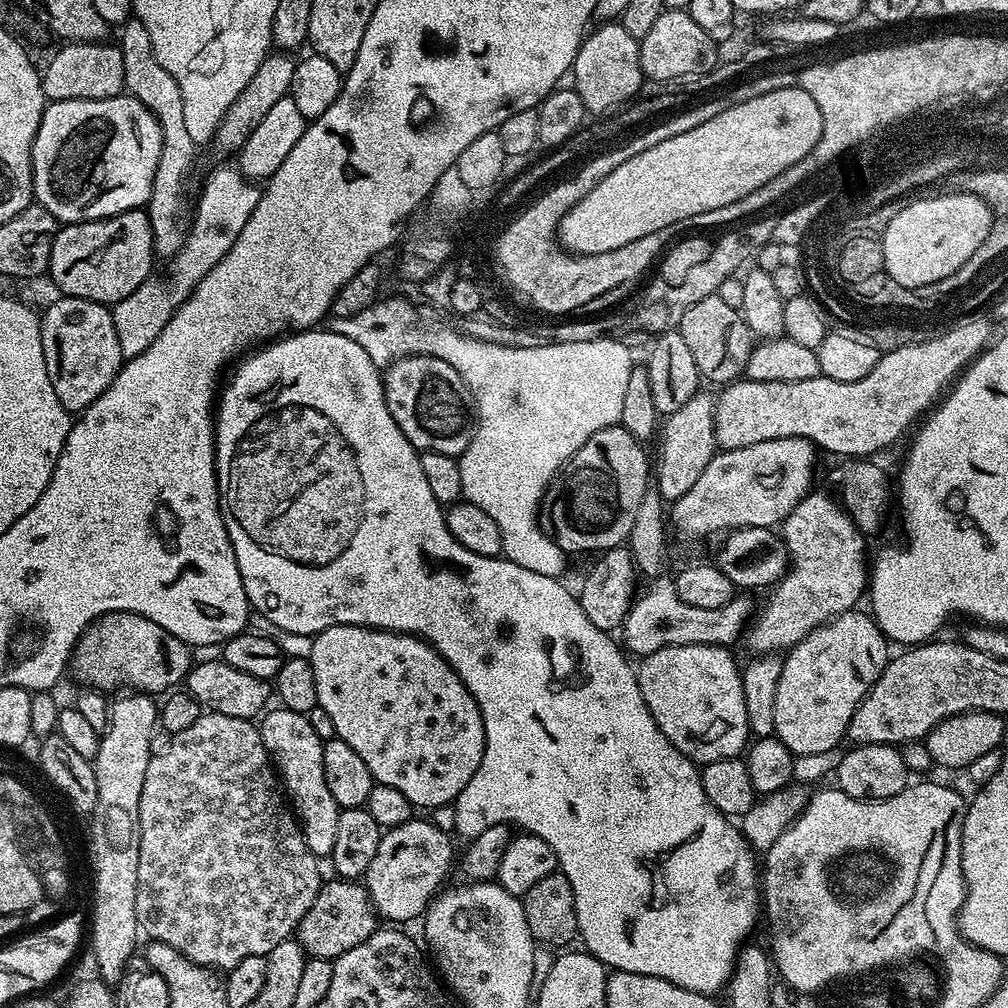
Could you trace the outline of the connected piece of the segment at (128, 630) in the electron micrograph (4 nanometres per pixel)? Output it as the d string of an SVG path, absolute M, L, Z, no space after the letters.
M111 612L89 624L72 649L70 676L88 690L105 694L117 690L135 690L145 694L167 693L185 679L194 663L193 649L183 644L158 622L133 612Z

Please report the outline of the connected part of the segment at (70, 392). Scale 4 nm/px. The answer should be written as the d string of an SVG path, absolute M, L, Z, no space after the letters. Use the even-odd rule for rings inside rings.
M65 295L59 299L40 316L46 374L50 374L50 386L54 386L58 402L62 402L68 412L79 414L114 382L126 357L122 354L122 346L118 346L118 333L114 330L109 305Z

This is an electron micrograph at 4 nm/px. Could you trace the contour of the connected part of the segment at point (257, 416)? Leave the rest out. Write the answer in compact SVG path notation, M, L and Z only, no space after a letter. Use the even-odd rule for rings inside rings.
M305 330L285 334L257 347L255 350L249 351L235 365L237 368L231 369L231 372L233 371L232 377L230 377L230 372L226 383L218 392L218 403L214 408L216 484L220 488L220 509L224 515L226 530L230 534L230 542L234 546L234 558L238 558L238 570L242 574L242 586L246 590L249 605L255 611L257 608L274 627L281 628L282 631L289 632L292 636L311 638L317 632L326 630L330 626L346 626L349 624L350 626L362 626L363 628L382 628L385 632L407 632L409 636L419 636L420 639L426 641L456 671L458 678L462 678L466 688L470 690L474 702L478 702L478 710L482 714L482 726L484 727L482 762L478 762L478 770L474 770L474 778L470 778L470 782L466 782L462 794L458 794L458 798L454 801L454 807L451 809L451 811L453 810L452 820L456 823L457 833L455 832L455 835L457 837L460 835L461 841L467 842L478 838L478 834L482 834L484 828L507 824L523 830L527 835L542 838L542 842L546 842L550 846L550 850L554 850L559 871L563 872L565 878L570 882L570 890L574 890L574 910L580 915L578 936L581 941L584 939L583 947L588 952L596 956L609 969L618 972L637 972L638 974L650 974L654 978L666 978L666 982L674 982L674 986L682 986L686 990L701 992L704 996L716 994L719 988L721 991L727 985L728 979L732 977L736 957L739 956L741 948L751 937L748 935L751 934L756 919L761 919L762 916L762 888L758 883L757 853L752 845L744 839L741 829L729 817L723 816L712 805L710 798L706 798L706 790L702 790L701 769L697 767L693 760L686 758L686 754L682 754L675 748L670 742L670 738L666 738L666 734L662 734L662 730L658 730L658 722L654 722L654 718L646 706L646 698L642 698L642 690L636 681L636 668L624 661L624 656L626 657L625 649L617 641L616 645L609 633L598 630L598 626L594 626L594 622L590 622L590 618L586 618L586 610L582 610L577 593L573 589L571 592L563 584L565 582L563 579L546 574L534 574L534 570L525 570L523 566L518 566L518 562L510 562L500 556L483 557L482 554L476 554L473 550L468 550L466 546L462 546L462 543L454 538L454 535L447 528L445 509L437 505L434 493L430 491L430 485L426 483L426 474L422 474L420 452L408 441L406 434L402 434L402 430L398 430L398 422L394 422L394 418L390 418L390 410L386 406L386 398L384 397L381 369L377 368L374 362L370 362L370 354L366 354L366 350L362 350L362 346L358 346L358 342L350 342L350 338L342 338L342 334L334 334L331 330L320 331Z

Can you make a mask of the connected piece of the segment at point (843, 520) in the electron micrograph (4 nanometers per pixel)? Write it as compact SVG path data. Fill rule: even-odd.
M814 490L804 496L785 518L780 526L780 536L788 552L789 569L782 579L771 585L767 593L768 604L759 605L754 619L746 632L746 641L752 654L780 654L792 648L802 638L806 638L816 628L841 616L844 612L853 611L860 600L860 595L865 595L870 575L870 556L864 553L865 533L852 521L852 517L844 511L839 499L827 496L824 492Z

